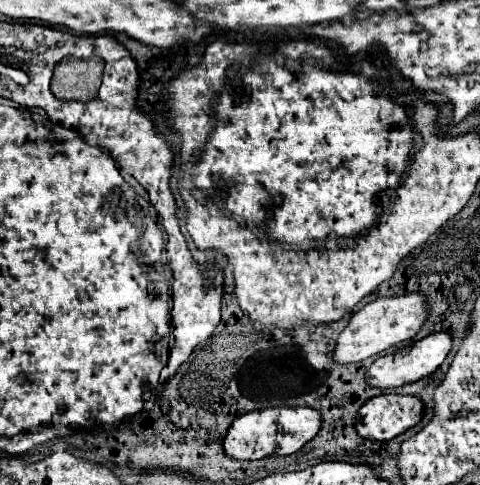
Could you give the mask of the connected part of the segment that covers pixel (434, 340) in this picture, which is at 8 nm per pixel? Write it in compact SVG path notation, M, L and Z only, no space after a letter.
M431 333L431 335L415 341L413 345L405 347L405 349L399 349L395 353L377 357L371 363L369 371L367 371L367 383L371 387L377 387L377 389L395 389L395 387L401 387L405 383L419 381L423 377L429 377L445 361L449 351L451 351L451 337L449 337L449 333Z

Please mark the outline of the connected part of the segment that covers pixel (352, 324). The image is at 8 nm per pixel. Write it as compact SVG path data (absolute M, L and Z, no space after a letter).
M411 293L403 297L379 297L371 303L367 303L363 309L359 309L347 323L347 327L341 331L337 345L331 353L331 361L337 365L351 365L361 363L365 359L371 359L373 355L379 355L391 347L395 347L401 341L407 341L415 337L415 333L421 329L423 321L427 317L427 303L423 295Z

